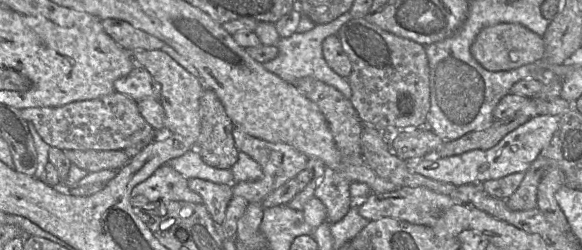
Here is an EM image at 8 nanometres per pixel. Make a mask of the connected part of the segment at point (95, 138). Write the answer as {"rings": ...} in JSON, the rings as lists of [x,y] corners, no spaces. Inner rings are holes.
{"rings":[[[116,91],[98,99],[76,101],[61,107],[24,108],[21,114],[26,121],[34,124],[49,146],[61,150],[143,149],[157,135],[157,131],[139,113],[137,102]]]}

